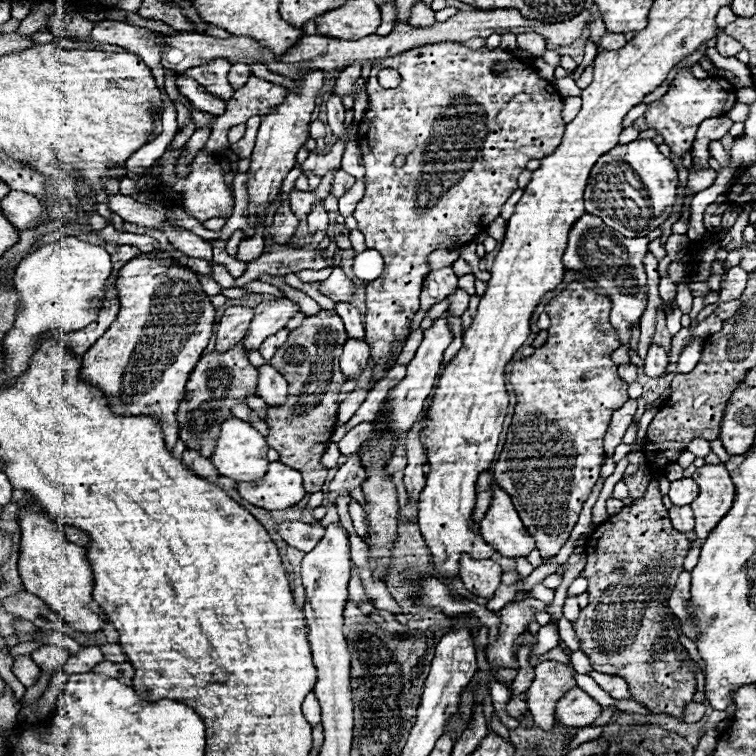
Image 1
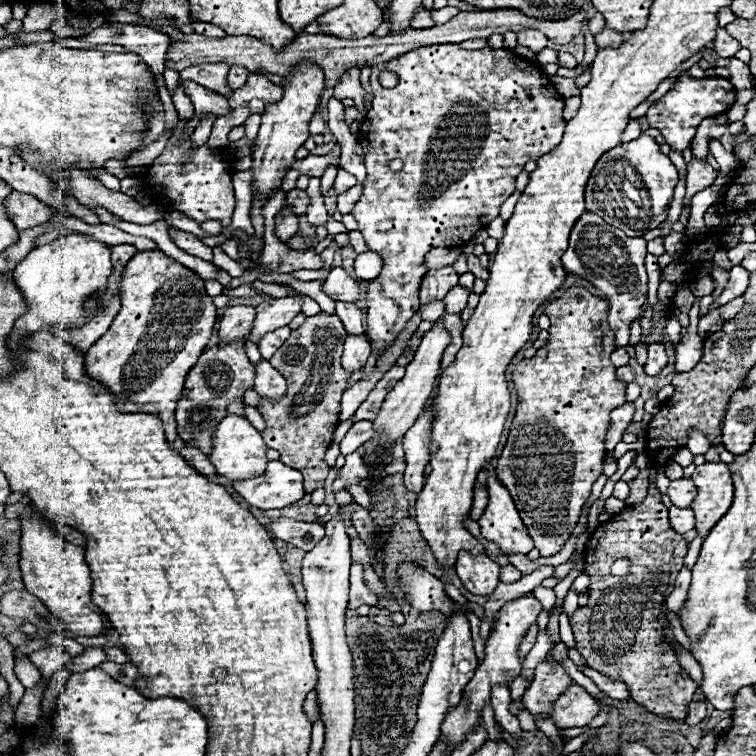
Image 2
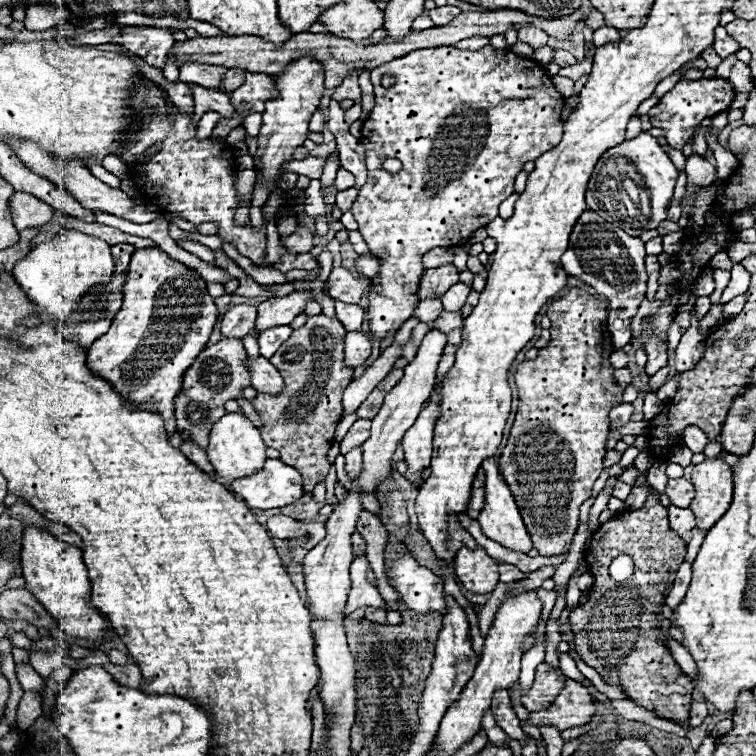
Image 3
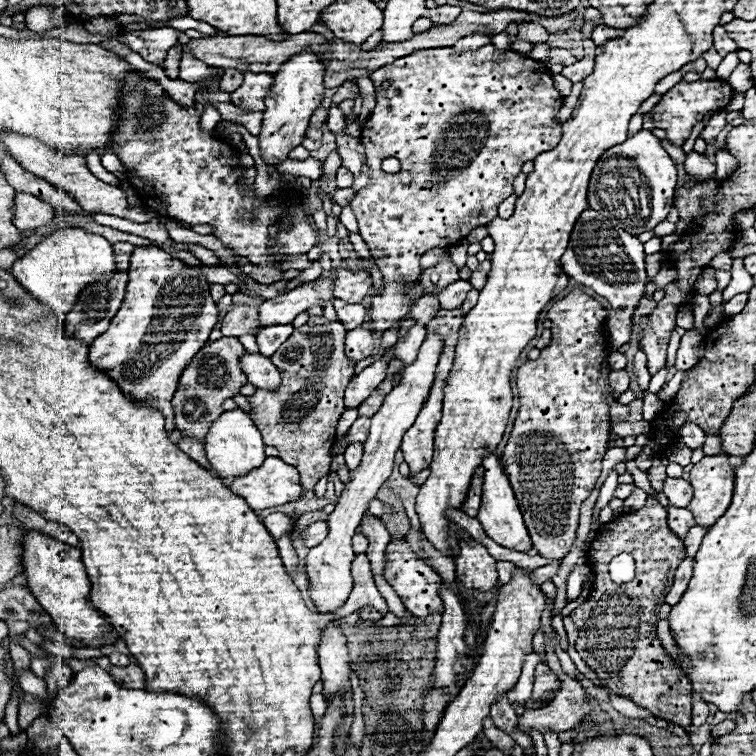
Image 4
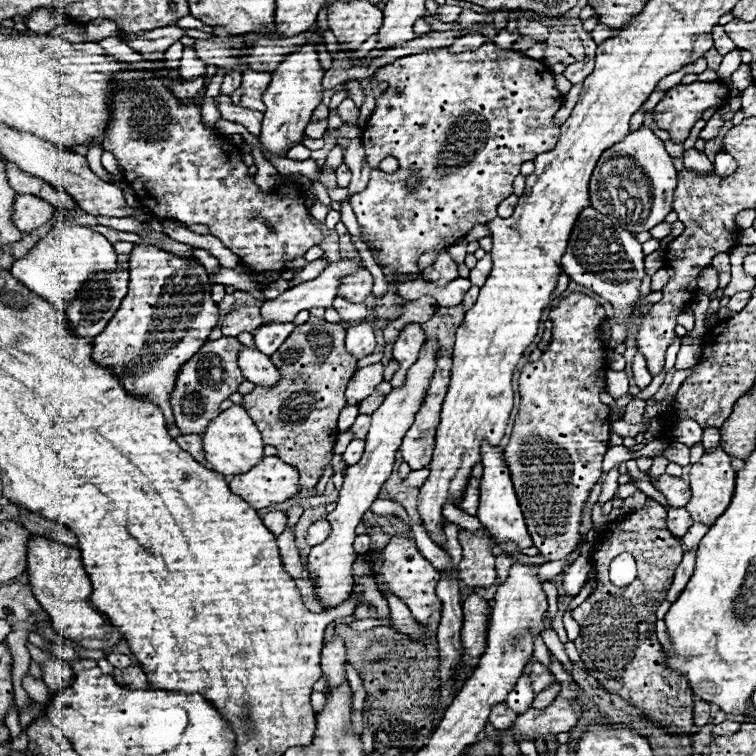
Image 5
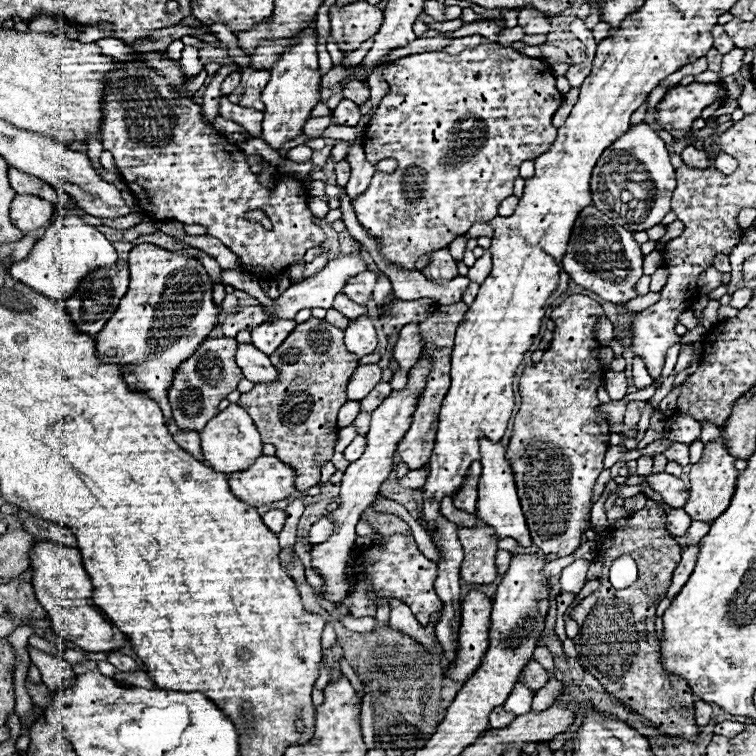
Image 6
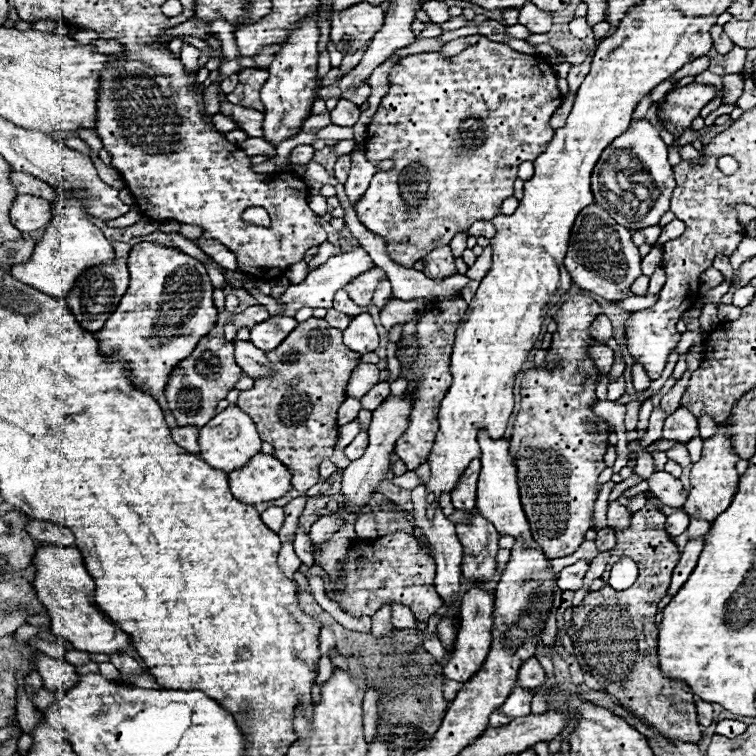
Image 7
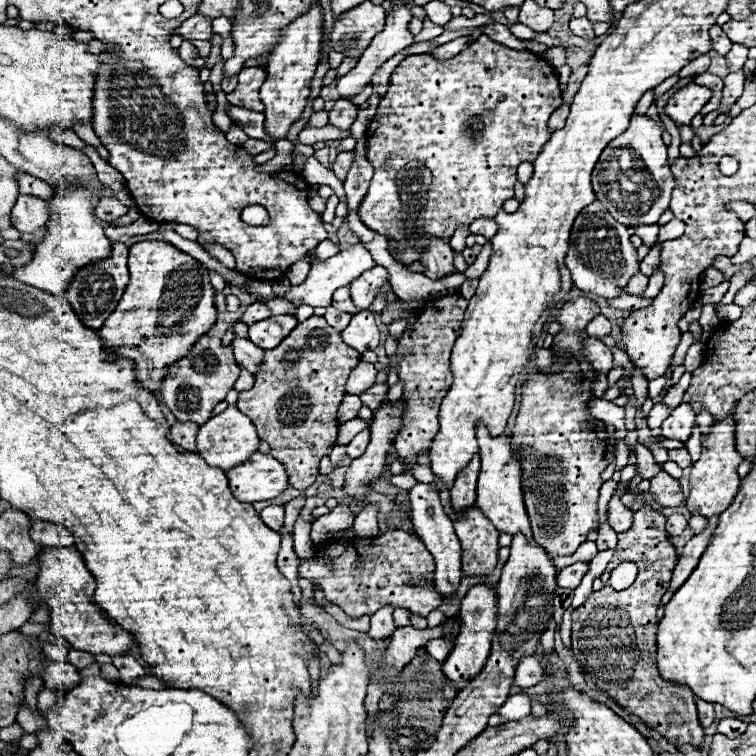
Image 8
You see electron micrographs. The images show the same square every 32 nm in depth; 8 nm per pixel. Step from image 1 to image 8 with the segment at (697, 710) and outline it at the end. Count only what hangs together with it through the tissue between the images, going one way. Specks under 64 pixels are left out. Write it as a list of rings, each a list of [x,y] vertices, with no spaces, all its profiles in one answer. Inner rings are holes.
[[[696,700],[696,706],[698,706],[698,716],[700,716],[700,724],[704,728],[708,728],[712,722],[714,722],[714,706],[702,702],[702,700]]]

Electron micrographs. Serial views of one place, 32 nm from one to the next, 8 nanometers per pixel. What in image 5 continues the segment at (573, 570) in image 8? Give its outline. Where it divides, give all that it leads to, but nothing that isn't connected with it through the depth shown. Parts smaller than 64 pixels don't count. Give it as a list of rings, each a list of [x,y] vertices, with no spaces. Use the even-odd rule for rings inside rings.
[[[576,558],[576,562],[574,564],[570,564],[566,570],[564,570],[564,578],[562,578],[562,586],[564,586],[564,590],[566,590],[566,594],[570,594],[570,596],[576,596],[580,590],[582,590],[582,586],[586,584],[586,580],[588,580],[588,570],[590,570],[590,562],[586,560],[586,558]]]

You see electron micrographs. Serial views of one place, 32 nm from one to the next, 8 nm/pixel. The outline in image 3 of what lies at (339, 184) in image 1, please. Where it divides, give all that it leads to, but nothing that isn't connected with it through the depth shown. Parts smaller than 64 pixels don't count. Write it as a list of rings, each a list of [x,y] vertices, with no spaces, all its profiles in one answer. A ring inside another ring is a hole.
[[[340,168],[338,176],[336,176],[336,188],[338,190],[346,190],[346,188],[352,188],[352,186],[354,186],[354,176],[348,170]]]

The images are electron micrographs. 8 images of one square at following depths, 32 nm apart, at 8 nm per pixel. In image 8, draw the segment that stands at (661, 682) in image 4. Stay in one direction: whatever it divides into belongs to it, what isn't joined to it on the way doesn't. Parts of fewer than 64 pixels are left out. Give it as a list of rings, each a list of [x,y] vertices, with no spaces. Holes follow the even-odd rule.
[[[642,506],[638,512],[634,512],[632,528],[618,534],[616,556],[602,574],[604,588],[594,592],[584,606],[572,612],[572,652],[582,672],[596,678],[596,686],[600,690],[610,694],[628,712],[640,716],[646,726],[666,738],[668,744],[692,744],[700,750],[704,744],[704,730],[698,722],[694,694],[686,690],[686,686],[674,686],[674,682],[662,680],[654,658],[654,634],[658,620],[656,610],[670,586],[672,570],[678,562],[676,550],[668,542],[664,524],[666,518],[662,514],[650,506]],[[624,560],[632,560],[638,566],[638,578],[630,588],[616,592],[608,584],[608,578],[610,570]]]

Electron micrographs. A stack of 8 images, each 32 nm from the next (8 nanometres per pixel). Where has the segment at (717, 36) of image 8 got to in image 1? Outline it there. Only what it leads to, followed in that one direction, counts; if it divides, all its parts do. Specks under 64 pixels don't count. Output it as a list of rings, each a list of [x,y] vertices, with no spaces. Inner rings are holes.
[[[718,30],[716,50],[718,50],[722,56],[730,58],[730,56],[736,56],[736,54],[742,50],[742,46],[740,46],[740,44],[738,44],[734,38],[730,38],[728,34],[724,34],[724,30]]]

